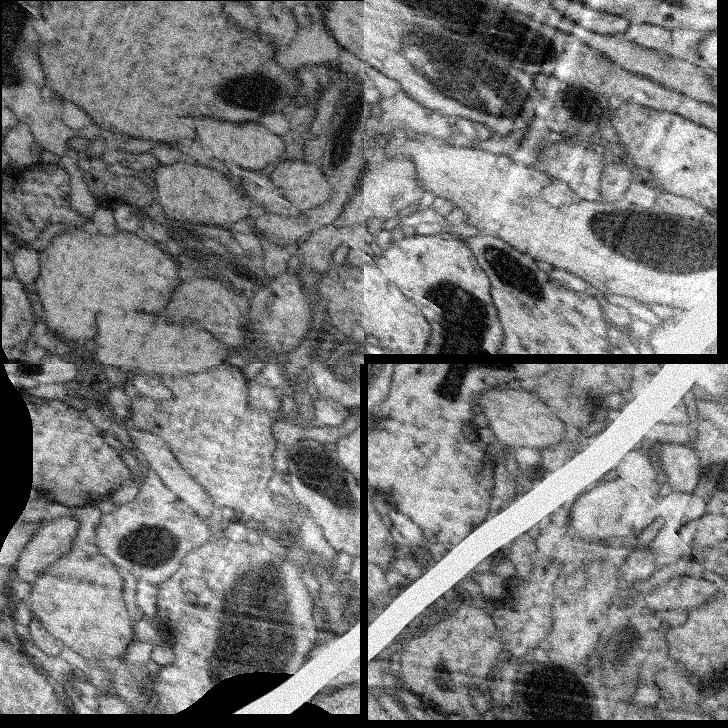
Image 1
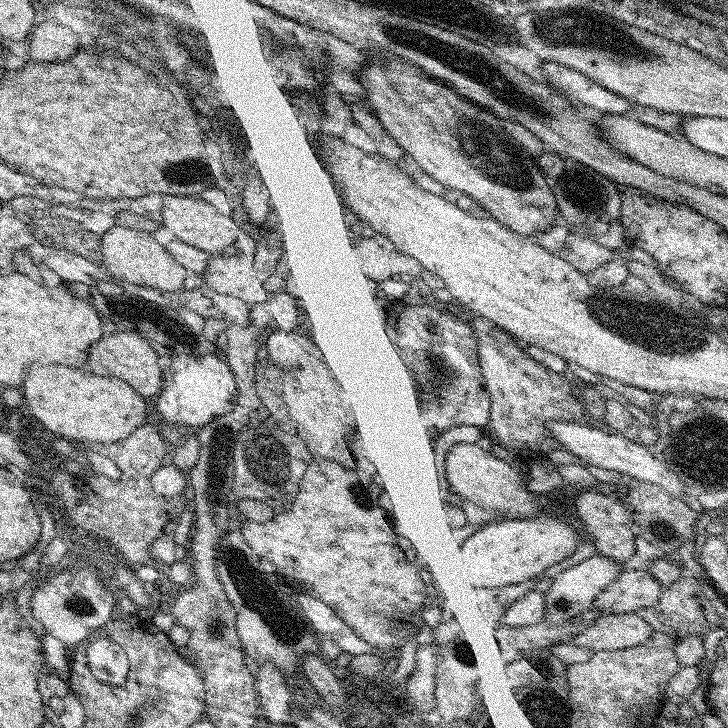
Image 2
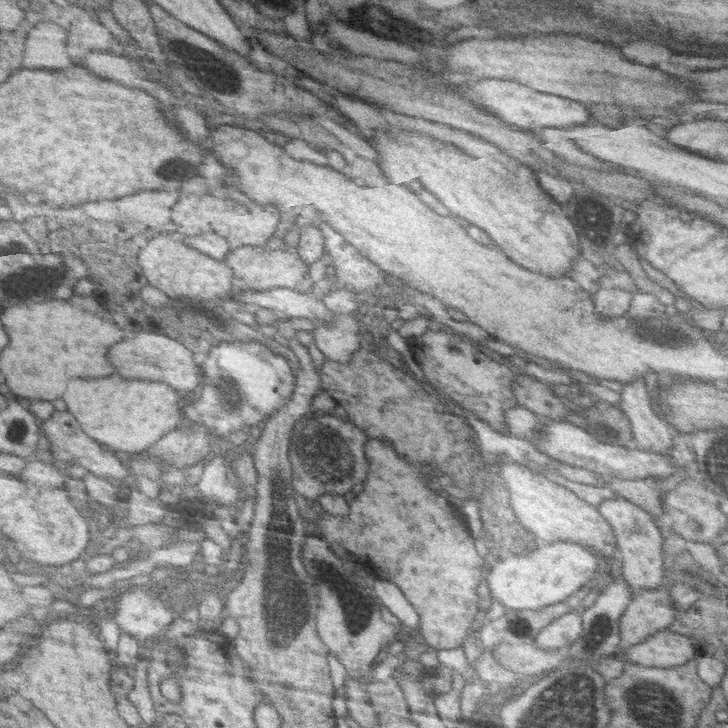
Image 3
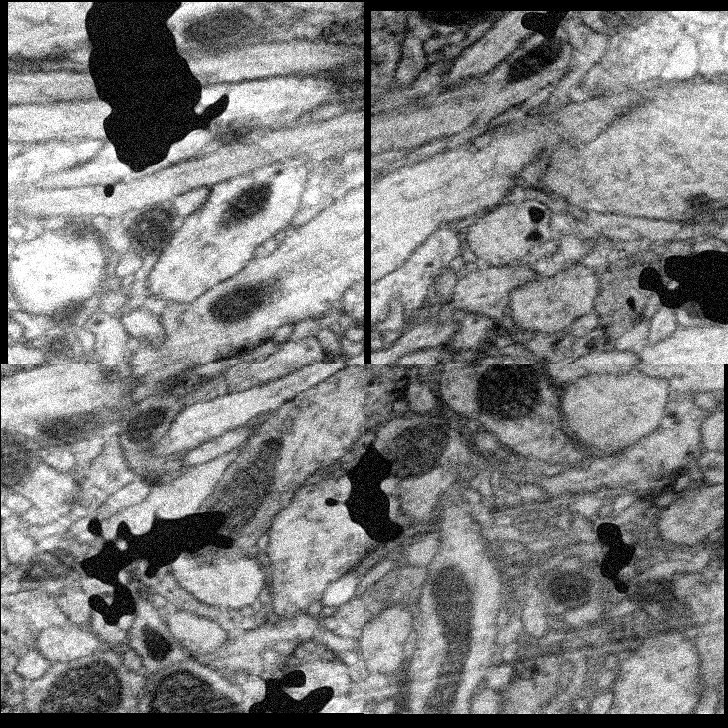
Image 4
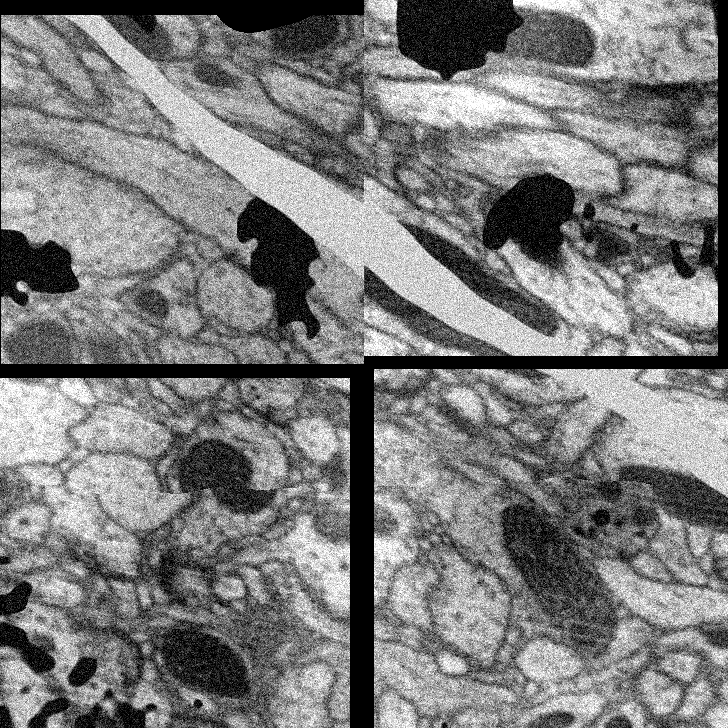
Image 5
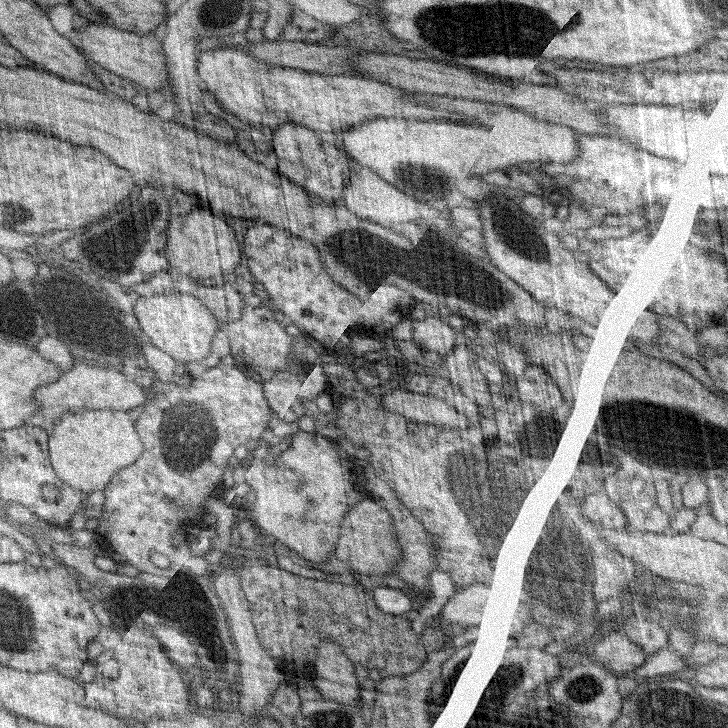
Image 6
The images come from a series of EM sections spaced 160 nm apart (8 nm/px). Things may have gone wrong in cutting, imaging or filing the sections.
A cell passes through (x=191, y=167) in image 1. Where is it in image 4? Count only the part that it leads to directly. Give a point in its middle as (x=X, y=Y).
(x=550, y=304)

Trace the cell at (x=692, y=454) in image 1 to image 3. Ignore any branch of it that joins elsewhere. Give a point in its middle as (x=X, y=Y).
(x=641, y=542)

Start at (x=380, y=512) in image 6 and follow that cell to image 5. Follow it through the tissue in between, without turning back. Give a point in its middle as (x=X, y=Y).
(x=411, y=587)

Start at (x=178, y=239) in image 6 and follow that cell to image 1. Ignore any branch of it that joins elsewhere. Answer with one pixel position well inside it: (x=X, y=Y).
(x=250, y=146)

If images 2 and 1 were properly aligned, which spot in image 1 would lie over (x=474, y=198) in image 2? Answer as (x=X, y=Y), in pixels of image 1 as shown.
(x=471, y=135)

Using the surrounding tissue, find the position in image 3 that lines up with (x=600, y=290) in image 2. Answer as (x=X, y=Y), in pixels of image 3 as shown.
(x=614, y=300)

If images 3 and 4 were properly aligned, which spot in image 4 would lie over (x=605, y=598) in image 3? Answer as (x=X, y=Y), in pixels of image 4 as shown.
(x=136, y=585)

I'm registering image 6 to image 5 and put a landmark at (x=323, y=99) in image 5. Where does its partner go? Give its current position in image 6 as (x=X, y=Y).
(x=256, y=70)

